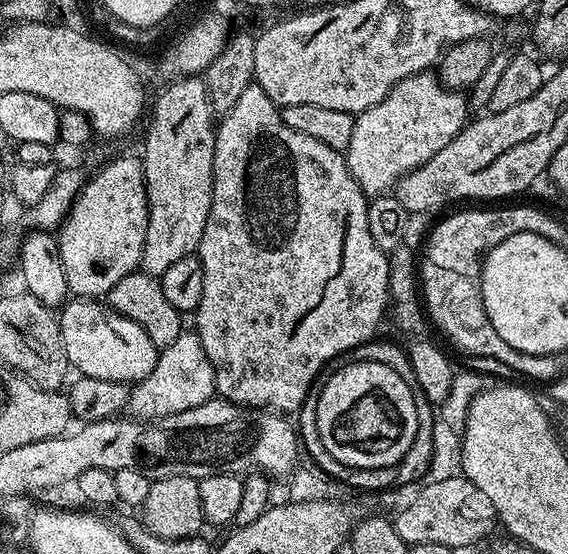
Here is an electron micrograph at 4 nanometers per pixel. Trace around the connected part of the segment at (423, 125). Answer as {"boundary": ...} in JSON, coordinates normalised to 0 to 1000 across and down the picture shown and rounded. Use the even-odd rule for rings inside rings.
{"boundary":[[[748,130],[724,134],[715,144],[702,148],[694,161],[658,195],[644,195],[636,206],[625,208],[623,240],[616,245],[616,260],[609,273],[613,301],[643,352],[669,354],[688,345],[704,323],[722,309],[732,307],[757,282],[778,274],[799,245],[806,245],[827,213],[826,179],[808,162],[792,162],[766,132]]]}

